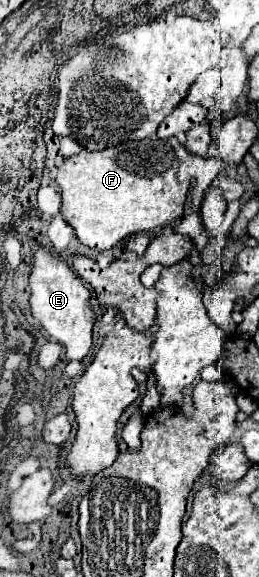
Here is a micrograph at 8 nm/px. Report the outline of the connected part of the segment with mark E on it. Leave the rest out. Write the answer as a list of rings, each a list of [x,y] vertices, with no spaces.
[[[42,247],[36,251],[36,261],[30,273],[30,309],[42,329],[66,349],[66,361],[82,361],[92,347],[92,327],[96,317],[88,297],[92,297],[90,291],[66,261],[56,259],[56,255]]]

